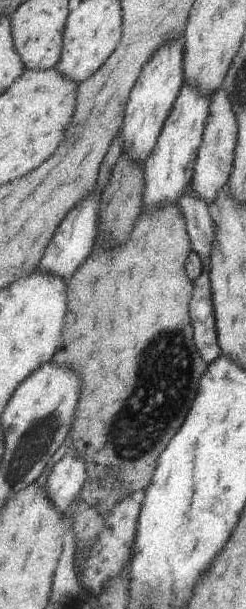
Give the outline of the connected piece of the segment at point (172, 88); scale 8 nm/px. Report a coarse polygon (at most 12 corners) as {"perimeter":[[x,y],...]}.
{"perimeter":[[185,40],[145,65],[125,111],[123,148],[144,164],[185,82]]}

